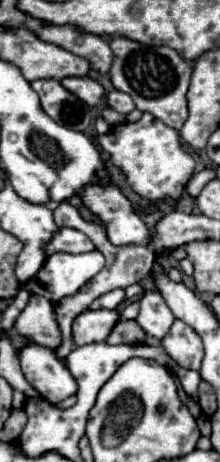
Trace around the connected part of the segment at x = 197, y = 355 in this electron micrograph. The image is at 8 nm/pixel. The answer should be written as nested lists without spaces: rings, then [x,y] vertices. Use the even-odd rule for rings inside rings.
[[[175,321],[169,333],[161,341],[167,355],[185,369],[199,369],[203,359],[203,341],[201,337],[183,321]]]

